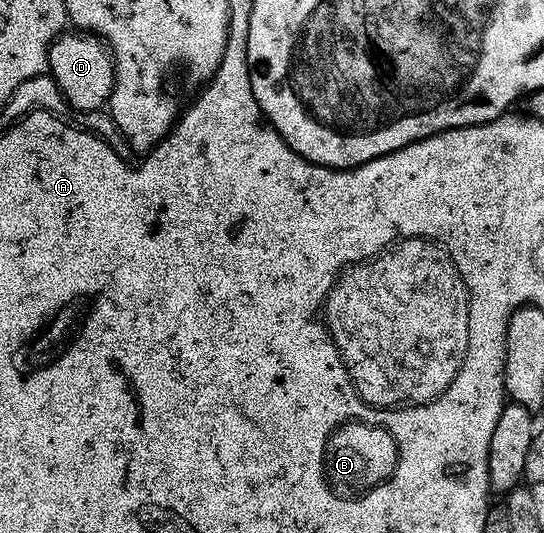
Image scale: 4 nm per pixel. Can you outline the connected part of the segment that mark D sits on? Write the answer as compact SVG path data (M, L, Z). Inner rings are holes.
M78 31L61 34L50 45L47 68L63 97L71 106L83 112L93 112L103 108L114 89L113 58L105 44L91 34Z

